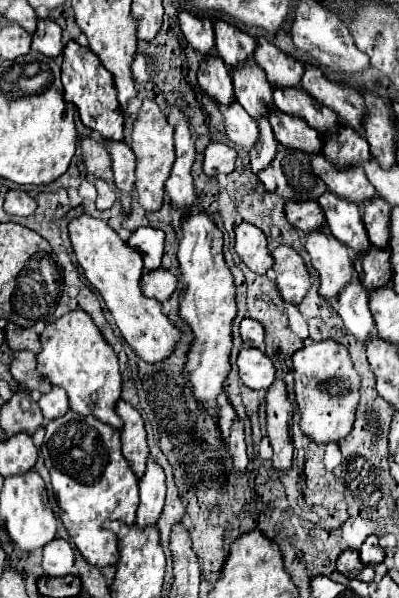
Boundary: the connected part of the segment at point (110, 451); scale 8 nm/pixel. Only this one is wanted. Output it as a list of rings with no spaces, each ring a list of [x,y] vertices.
[[[67,412],[63,418],[57,418],[53,422],[47,424],[47,434],[45,434],[45,444],[41,446],[41,454],[45,458],[45,466],[51,474],[51,484],[53,490],[57,494],[59,500],[59,518],[63,522],[63,526],[67,528],[69,536],[73,538],[77,550],[83,554],[83,558],[91,564],[91,566],[111,566],[119,562],[119,550],[117,550],[117,534],[111,530],[103,528],[105,520],[121,520],[127,526],[137,524],[139,528],[147,528],[147,526],[155,526],[161,512],[163,512],[163,504],[165,504],[165,474],[163,468],[149,458],[149,468],[145,472],[145,476],[141,480],[137,480],[133,476],[133,470],[129,468],[129,464],[125,464],[123,452],[121,452],[121,440],[119,440],[119,432],[115,428],[109,428],[107,424],[101,424],[99,420],[95,420],[93,416],[89,418],[81,418],[75,412]]]

